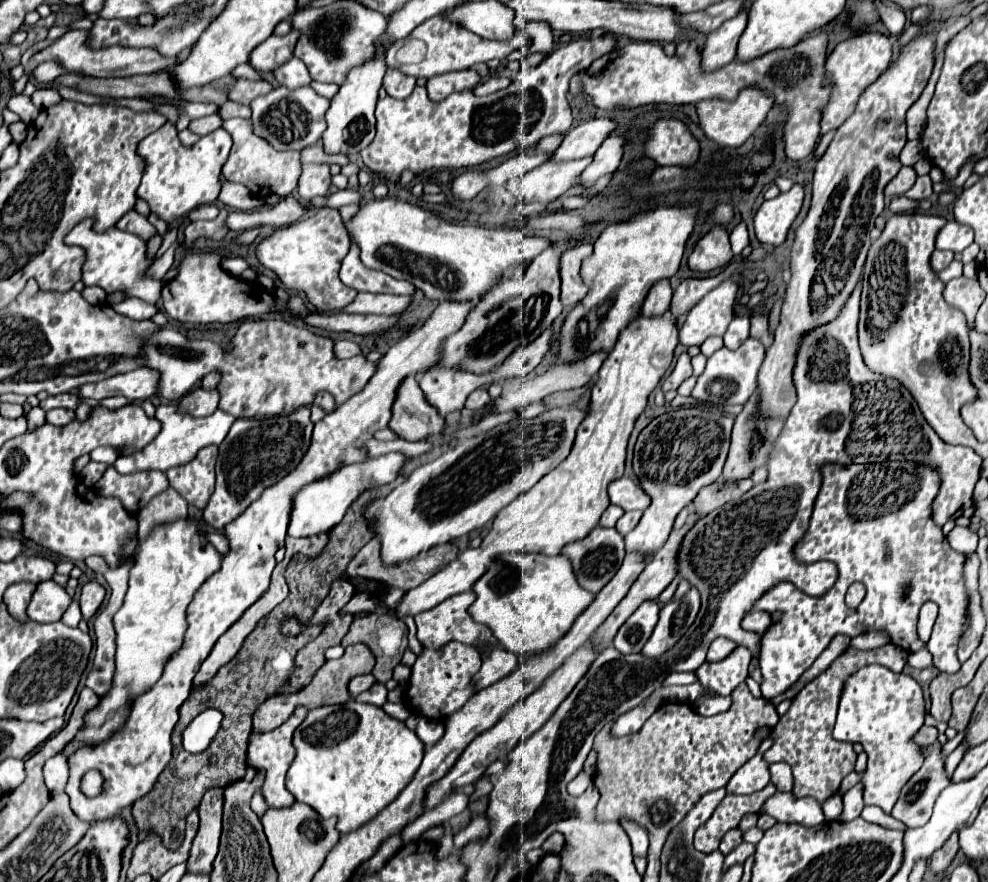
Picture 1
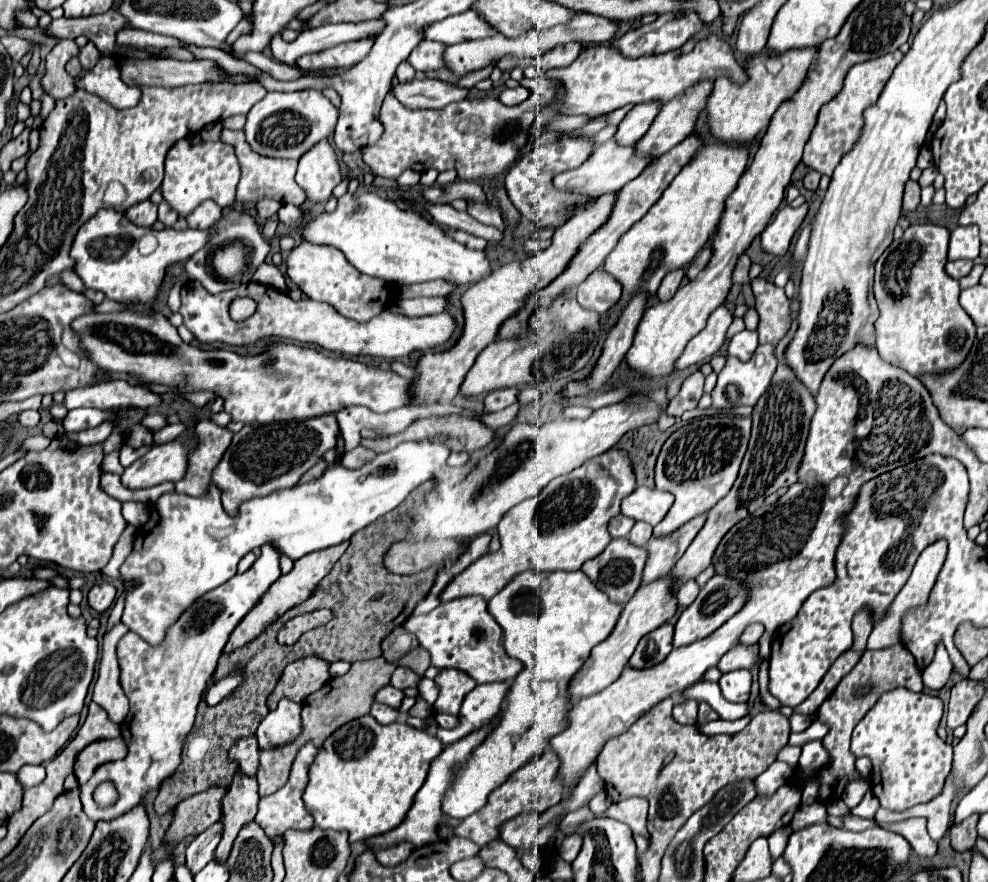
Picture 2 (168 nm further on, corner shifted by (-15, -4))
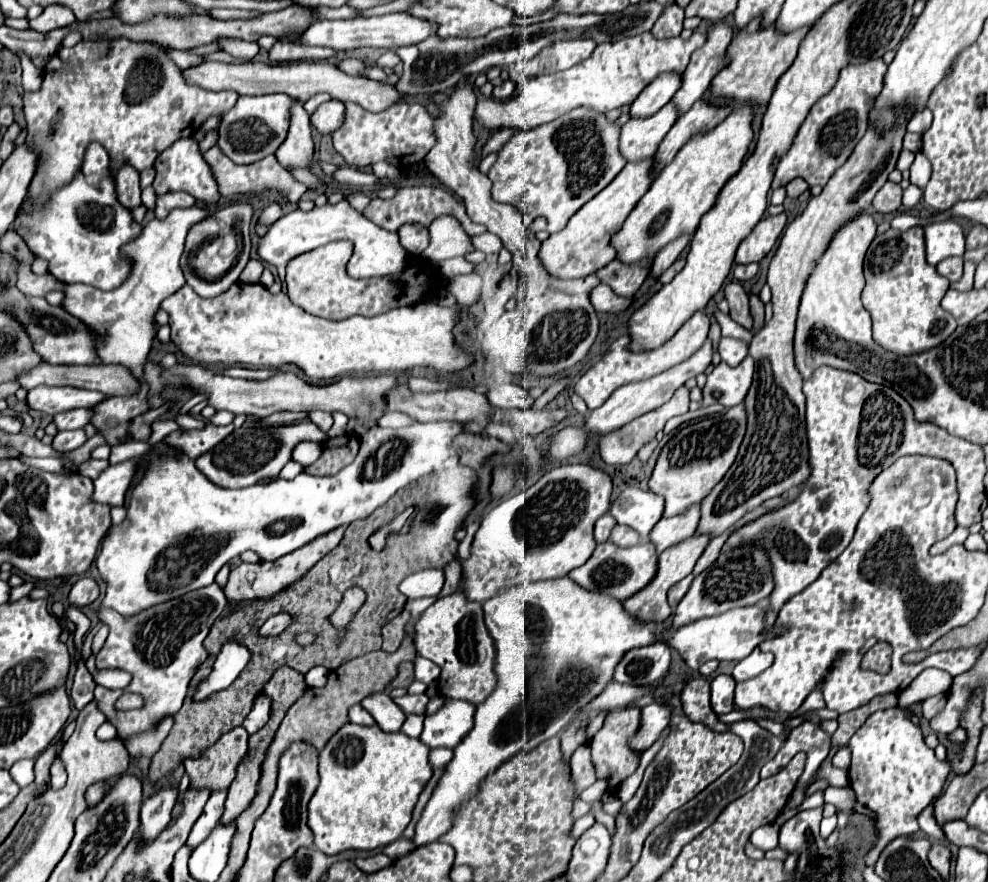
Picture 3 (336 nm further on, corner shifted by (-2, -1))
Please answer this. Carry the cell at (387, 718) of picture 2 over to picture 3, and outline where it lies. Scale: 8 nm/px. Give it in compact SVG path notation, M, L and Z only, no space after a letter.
M354 705L348 711L348 721L356 723L356 725L374 725L374 719L370 717L370 713L362 705Z

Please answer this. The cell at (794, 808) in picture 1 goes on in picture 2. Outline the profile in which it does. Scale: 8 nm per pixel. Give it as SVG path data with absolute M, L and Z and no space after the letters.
M813 802L813 804L803 804L799 808L799 812L793 814L793 820L791 820L791 828L793 830L799 830L799 828L805 828L809 824L827 824L827 806L821 804L821 802Z

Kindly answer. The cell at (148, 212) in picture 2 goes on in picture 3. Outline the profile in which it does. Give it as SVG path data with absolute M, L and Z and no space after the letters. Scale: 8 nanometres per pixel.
M122 163L120 169L116 171L116 191L118 191L118 201L126 207L126 209L134 209L138 207L140 201L140 173L128 165Z

